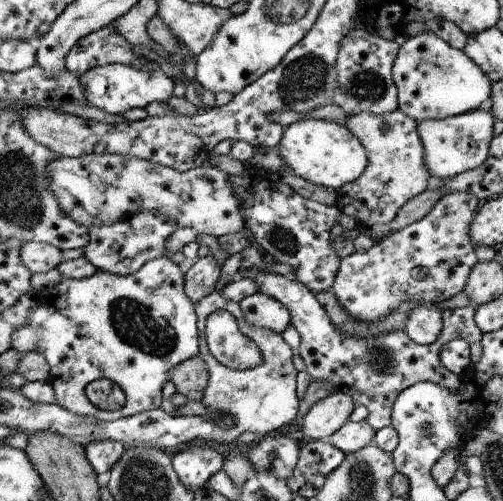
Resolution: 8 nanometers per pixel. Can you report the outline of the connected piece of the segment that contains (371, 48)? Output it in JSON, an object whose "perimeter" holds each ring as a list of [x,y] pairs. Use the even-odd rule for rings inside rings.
{"perimeter":[[[353,28],[341,42],[340,50],[338,51],[338,56],[336,59],[336,72],[338,73],[338,86],[334,91],[334,103],[339,105],[339,107],[343,108],[343,111],[347,115],[349,114],[356,114],[359,112],[371,112],[377,115],[386,114],[394,112],[398,109],[398,88],[395,85],[394,78],[393,78],[393,67],[394,61],[398,57],[398,44],[394,41],[384,40],[383,38],[377,37],[375,34],[370,34],[367,29],[357,29]]]}

